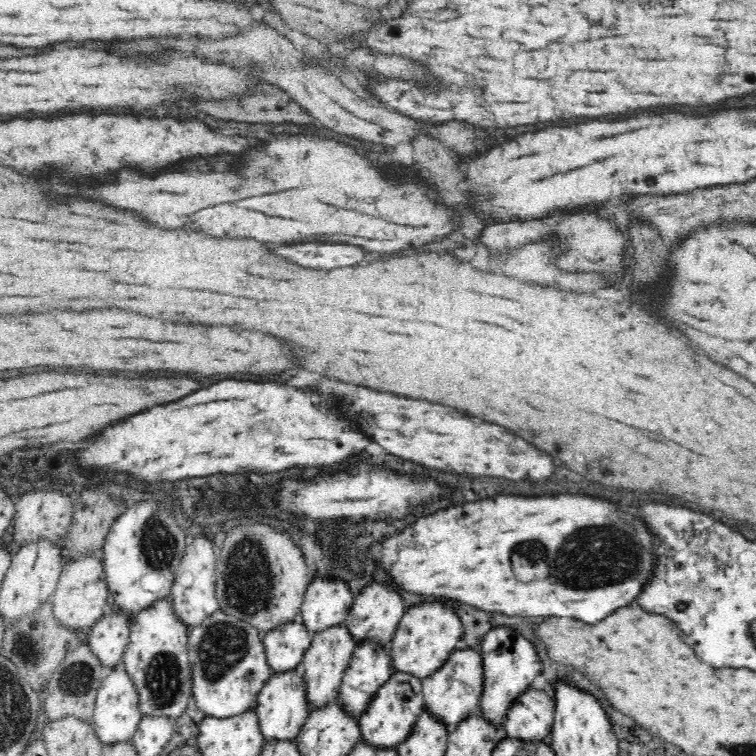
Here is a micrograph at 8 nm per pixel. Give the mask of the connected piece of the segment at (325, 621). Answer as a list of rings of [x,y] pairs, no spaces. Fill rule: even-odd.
[[[316,578],[307,588],[300,615],[303,628],[312,636],[343,624],[355,596],[344,585],[344,580]]]

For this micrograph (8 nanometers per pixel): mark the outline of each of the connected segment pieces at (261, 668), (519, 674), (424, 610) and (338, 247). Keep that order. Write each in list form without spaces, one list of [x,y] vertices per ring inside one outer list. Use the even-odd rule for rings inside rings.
[[[220,610],[210,620],[188,631],[193,706],[206,716],[220,720],[252,711],[257,705],[257,696],[274,676],[265,655],[263,636],[252,625]]]
[[[496,628],[485,636],[479,654],[482,657],[482,690],[478,713],[503,738],[509,710],[526,691],[533,688],[536,676],[542,670],[538,649],[535,643],[514,634],[512,630]]]
[[[442,604],[413,606],[405,611],[397,633],[388,644],[390,666],[394,673],[414,677],[418,682],[426,681],[437,673],[449,660],[450,655],[461,647],[462,626],[460,618]]]
[[[296,244],[296,246],[272,246],[272,254],[288,258],[304,268],[322,268],[332,270],[340,266],[352,266],[364,258],[364,252],[358,246],[344,246],[344,244]]]

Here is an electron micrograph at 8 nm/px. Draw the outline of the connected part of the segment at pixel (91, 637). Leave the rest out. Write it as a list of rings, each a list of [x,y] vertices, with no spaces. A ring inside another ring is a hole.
[[[118,613],[106,615],[93,626],[84,640],[90,652],[99,660],[104,670],[113,672],[122,663],[129,641],[130,620],[122,620]]]

